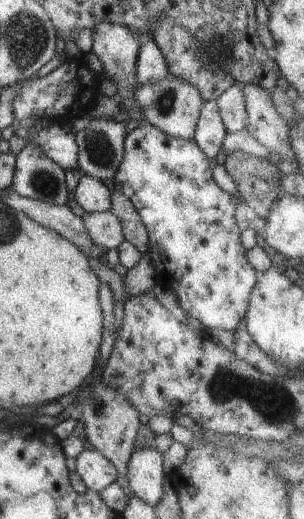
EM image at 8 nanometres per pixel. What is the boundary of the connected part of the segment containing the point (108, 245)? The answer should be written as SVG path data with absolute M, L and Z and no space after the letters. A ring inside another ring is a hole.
M110 211L84 213L83 221L92 240L104 250L110 251L125 240L121 222Z

